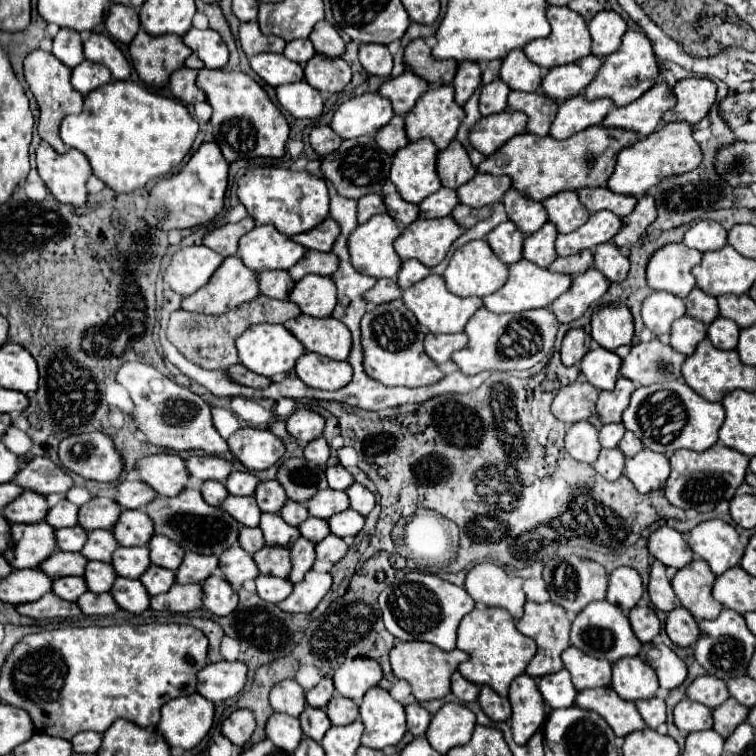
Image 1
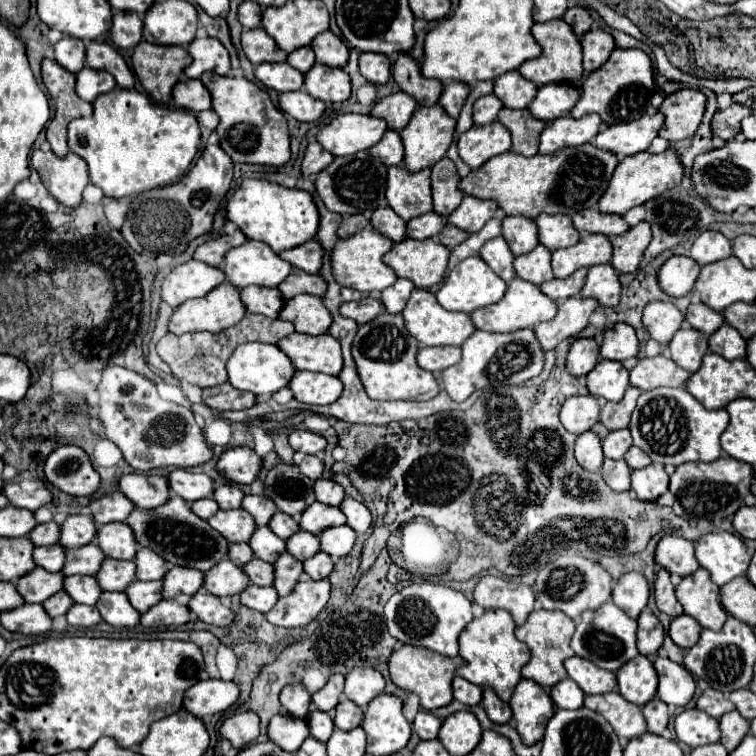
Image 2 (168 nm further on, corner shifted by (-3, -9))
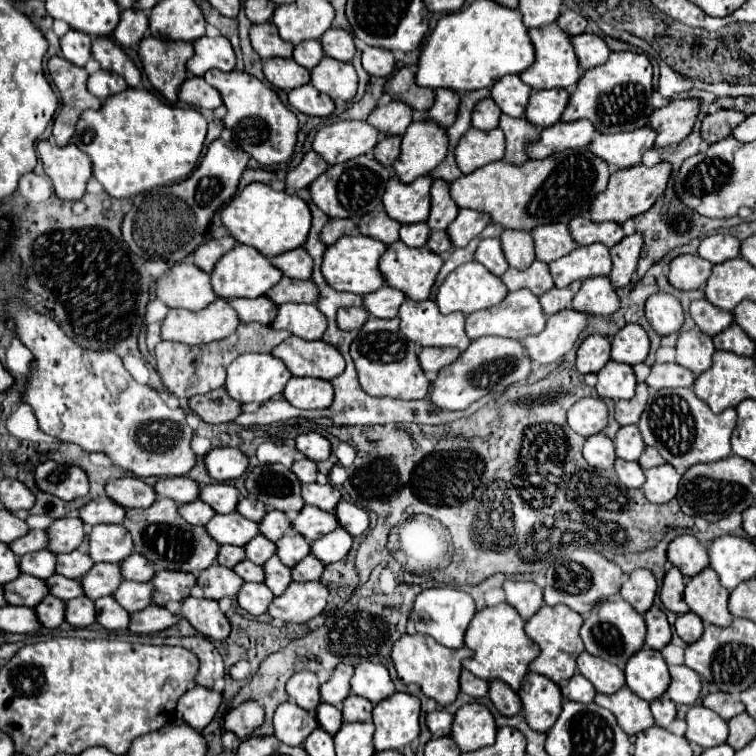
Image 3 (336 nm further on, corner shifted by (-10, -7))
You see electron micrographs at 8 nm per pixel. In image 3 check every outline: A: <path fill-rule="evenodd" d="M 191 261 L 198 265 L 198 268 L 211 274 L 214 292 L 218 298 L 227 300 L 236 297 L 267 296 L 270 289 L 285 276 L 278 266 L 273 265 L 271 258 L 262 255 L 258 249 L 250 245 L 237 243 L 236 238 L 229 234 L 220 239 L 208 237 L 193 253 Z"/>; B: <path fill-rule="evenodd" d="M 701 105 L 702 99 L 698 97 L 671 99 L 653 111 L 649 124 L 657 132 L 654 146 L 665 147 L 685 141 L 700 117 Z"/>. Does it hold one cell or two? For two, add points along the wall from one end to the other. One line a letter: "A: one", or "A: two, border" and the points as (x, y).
A: two, border (237, 244), (217, 261), (211, 273)
B: one

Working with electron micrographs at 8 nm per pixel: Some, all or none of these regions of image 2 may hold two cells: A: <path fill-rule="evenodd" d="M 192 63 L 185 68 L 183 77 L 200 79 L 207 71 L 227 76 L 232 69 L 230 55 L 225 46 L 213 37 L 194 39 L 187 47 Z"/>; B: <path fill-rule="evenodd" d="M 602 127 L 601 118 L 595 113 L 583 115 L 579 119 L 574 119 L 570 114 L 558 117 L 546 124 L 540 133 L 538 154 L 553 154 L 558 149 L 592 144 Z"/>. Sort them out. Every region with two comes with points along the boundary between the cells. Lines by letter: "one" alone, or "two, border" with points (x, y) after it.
A: one
B: one

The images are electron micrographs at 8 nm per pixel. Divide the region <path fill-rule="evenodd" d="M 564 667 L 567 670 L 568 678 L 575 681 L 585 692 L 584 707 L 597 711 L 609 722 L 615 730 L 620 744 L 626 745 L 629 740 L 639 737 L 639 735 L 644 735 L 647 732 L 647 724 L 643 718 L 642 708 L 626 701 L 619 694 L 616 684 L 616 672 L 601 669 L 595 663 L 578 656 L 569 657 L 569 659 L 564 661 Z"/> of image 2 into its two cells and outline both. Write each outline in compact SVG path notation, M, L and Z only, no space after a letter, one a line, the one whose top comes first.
M572 656L564 661L568 678L575 681L586 695L603 694L617 689L616 672L606 671L595 663Z
M617 689L603 694L586 695L584 707L601 714L613 727L622 745L647 732L642 708L626 701Z

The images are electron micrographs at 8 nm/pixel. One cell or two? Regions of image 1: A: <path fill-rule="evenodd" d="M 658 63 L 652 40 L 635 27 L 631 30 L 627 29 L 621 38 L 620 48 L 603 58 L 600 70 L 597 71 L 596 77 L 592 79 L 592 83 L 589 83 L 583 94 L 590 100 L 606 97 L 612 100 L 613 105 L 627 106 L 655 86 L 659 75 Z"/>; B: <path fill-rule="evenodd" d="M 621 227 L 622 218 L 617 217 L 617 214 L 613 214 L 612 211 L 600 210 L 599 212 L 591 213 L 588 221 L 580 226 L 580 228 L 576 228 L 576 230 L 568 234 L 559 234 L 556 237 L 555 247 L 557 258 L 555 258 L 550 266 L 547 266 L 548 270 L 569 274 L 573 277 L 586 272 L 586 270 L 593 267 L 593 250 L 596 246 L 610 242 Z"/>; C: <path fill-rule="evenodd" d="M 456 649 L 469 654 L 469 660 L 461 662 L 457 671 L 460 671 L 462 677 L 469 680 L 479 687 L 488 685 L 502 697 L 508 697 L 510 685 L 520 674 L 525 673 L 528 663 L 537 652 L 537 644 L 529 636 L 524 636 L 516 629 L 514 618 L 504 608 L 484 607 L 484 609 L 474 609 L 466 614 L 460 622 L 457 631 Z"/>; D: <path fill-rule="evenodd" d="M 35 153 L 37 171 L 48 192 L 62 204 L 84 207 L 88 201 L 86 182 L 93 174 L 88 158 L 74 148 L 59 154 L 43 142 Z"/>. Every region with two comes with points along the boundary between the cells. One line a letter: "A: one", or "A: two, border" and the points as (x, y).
A: one
B: two, border (592, 250), (585, 248), (578, 253), (557, 256)
C: one
D: one

